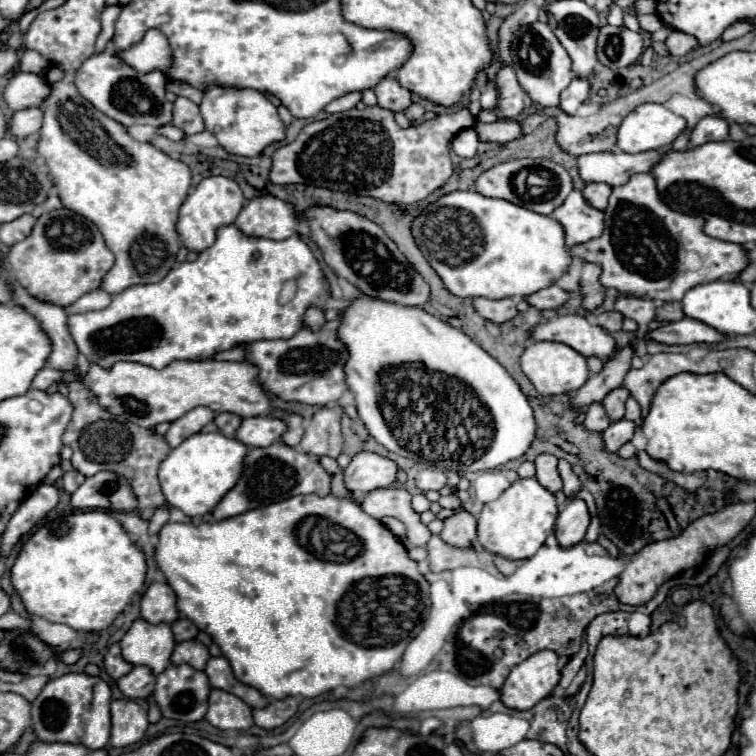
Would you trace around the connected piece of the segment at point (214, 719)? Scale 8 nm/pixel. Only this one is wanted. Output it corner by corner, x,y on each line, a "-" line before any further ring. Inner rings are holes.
212,690
208,698
206,720
220,730
248,730
252,722
252,708
234,694
224,690

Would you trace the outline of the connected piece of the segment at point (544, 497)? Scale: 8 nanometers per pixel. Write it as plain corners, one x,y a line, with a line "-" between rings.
536,478
516,480
510,488
502,492
502,496
494,502
488,502
478,518
478,538
480,544
498,556
510,560
522,560
534,556
546,538
552,534
558,518
556,496
546,490

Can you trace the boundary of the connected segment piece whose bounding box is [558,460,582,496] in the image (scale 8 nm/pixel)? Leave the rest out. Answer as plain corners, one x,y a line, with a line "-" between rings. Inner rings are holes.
560,460
560,462
558,462
558,472
560,472
560,478
562,478
562,482
564,482
564,488
562,488
562,490
564,490
566,496
570,496
570,494
574,494
576,490
582,488
578,476
572,472
572,466
570,466
568,462

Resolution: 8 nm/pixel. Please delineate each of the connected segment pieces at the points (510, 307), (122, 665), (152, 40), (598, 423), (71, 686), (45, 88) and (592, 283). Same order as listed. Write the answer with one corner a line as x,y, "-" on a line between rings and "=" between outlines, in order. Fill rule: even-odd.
472,298
472,306
474,310
496,324
508,322
512,320
518,310
516,310
516,300
514,298
502,298
502,300
488,300
488,298
=
112,644
112,646
108,648
106,658
104,658
104,666
106,666
106,672
108,672
114,680
126,676
126,674
132,670
132,664
122,658
122,652
120,652
120,646
118,646
118,644
=
148,30
142,42
118,54
138,72
152,72
152,70
166,72
172,62
168,40
164,38
164,34
160,34
160,30
=
594,402
586,408
586,420
584,420
584,426
592,432
602,432
606,430
608,426
612,424
606,408
600,404
600,402
=
64,674
50,680
38,698
32,702
32,728
42,742
82,744
90,750
100,750
110,738
110,686
90,674
=
18,72
4,88
2,98
10,110
24,110
24,108
40,106
40,102
44,102
48,94
50,94
50,86
42,82
38,74
=
580,262
582,264
582,284
580,284
580,294
584,296
584,308
586,310
594,310
596,306
602,304
602,286
598,282
600,276
600,266
592,266
588,262

